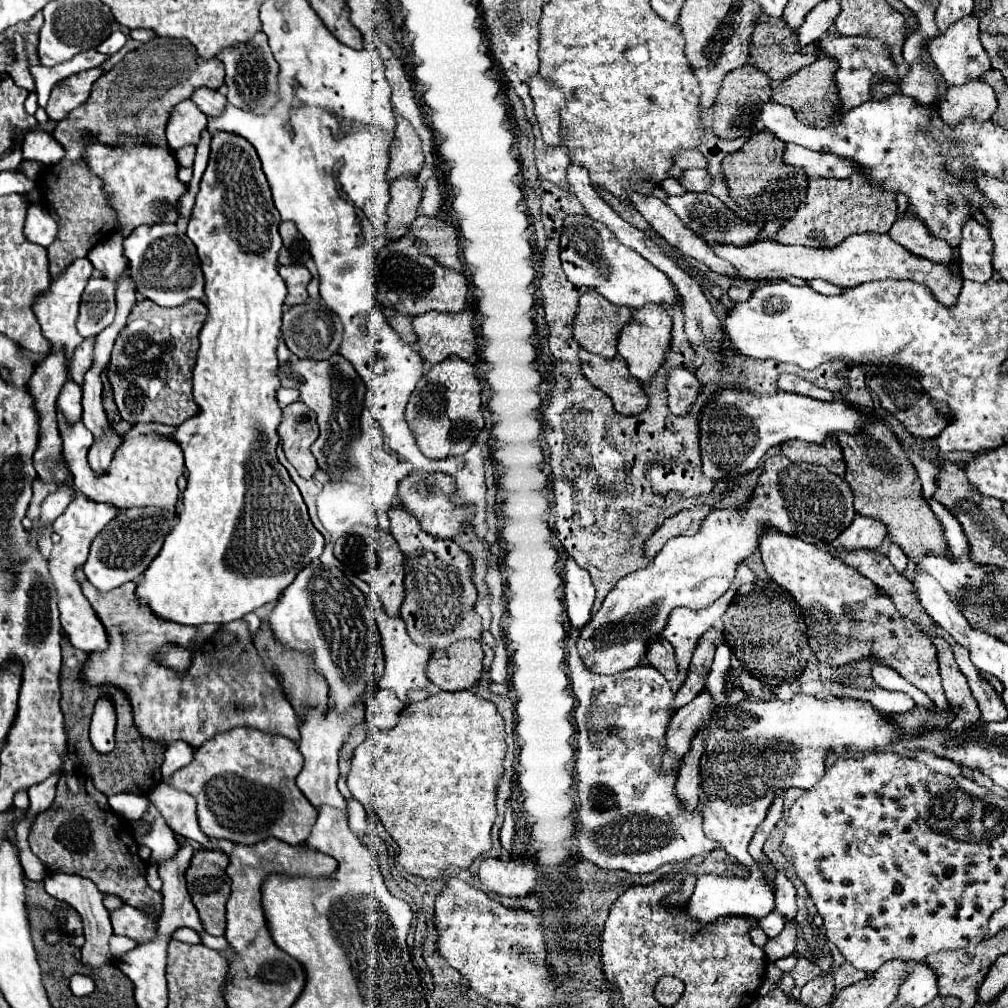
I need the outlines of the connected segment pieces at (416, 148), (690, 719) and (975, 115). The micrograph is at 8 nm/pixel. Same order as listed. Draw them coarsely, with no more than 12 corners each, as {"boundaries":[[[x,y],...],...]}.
{"boundaries":[[[397,118],[389,148],[389,182],[419,176],[421,140],[405,118]],[[703,690],[673,714],[659,774],[671,774],[717,706]],[[981,80],[949,86],[937,110],[947,126],[987,122],[997,98]]]}

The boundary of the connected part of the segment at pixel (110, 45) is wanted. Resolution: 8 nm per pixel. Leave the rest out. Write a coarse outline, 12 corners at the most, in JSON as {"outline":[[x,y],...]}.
{"outline":[[119,30],[112,32],[96,49],[113,55],[126,43]]}

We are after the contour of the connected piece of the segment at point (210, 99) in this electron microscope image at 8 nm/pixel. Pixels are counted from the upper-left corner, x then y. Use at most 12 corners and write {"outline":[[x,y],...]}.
{"outline":[[197,90],[191,100],[209,118],[225,110],[219,90]]}

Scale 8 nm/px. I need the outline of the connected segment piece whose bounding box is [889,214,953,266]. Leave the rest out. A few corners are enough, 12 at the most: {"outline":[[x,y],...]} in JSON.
{"outline":[[903,214],[889,236],[911,254],[947,266],[953,248],[921,218]]}

